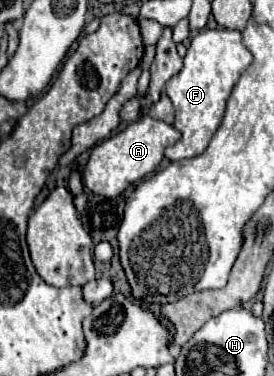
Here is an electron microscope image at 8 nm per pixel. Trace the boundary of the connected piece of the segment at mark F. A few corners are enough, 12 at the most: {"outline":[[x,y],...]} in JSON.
{"outline":[[201,30],[165,86],[183,134],[179,162],[205,152],[251,62],[237,30]]}

